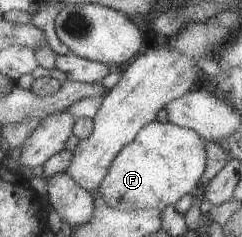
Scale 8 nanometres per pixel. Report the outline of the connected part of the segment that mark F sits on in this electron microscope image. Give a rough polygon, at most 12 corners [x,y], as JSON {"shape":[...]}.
{"shape":[[145,125],[100,191],[115,208],[165,210],[206,171],[205,139]]}

